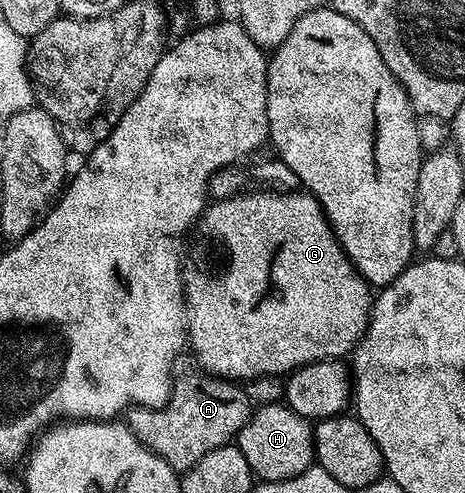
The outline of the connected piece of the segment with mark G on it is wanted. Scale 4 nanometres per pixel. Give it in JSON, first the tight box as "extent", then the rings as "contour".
{"extent":[183,190,373,382],"contour":[[[244,190],[237,196],[229,196],[226,198],[216,199],[214,202],[208,203],[203,210],[203,215],[197,221],[197,233],[199,237],[195,240],[195,264],[191,262],[184,263],[183,266],[183,302],[187,305],[187,335],[189,337],[190,351],[195,351],[195,356],[200,360],[202,371],[218,376],[224,380],[232,382],[246,382],[252,380],[255,376],[277,376],[282,377],[284,374],[290,374],[296,368],[303,368],[306,364],[312,364],[318,360],[337,360],[347,358],[355,351],[355,347],[359,344],[359,339],[365,334],[367,323],[371,321],[371,305],[373,303],[373,288],[367,283],[366,278],[361,275],[353,266],[353,262],[345,254],[345,250],[340,246],[338,238],[335,237],[335,231],[331,228],[331,223],[327,221],[327,215],[323,213],[323,207],[317,202],[317,198],[312,196],[306,190],[255,190],[259,192],[251,192],[252,190]]]}

